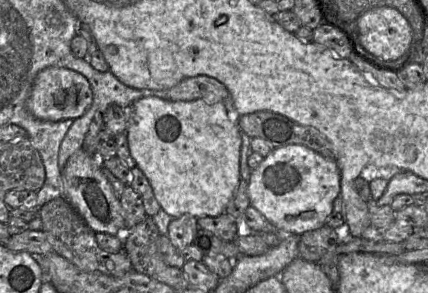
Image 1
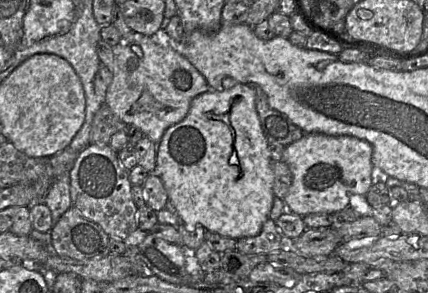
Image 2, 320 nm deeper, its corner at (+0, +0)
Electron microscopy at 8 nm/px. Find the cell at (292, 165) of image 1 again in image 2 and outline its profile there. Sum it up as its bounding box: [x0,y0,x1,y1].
[282,134,372,216]

